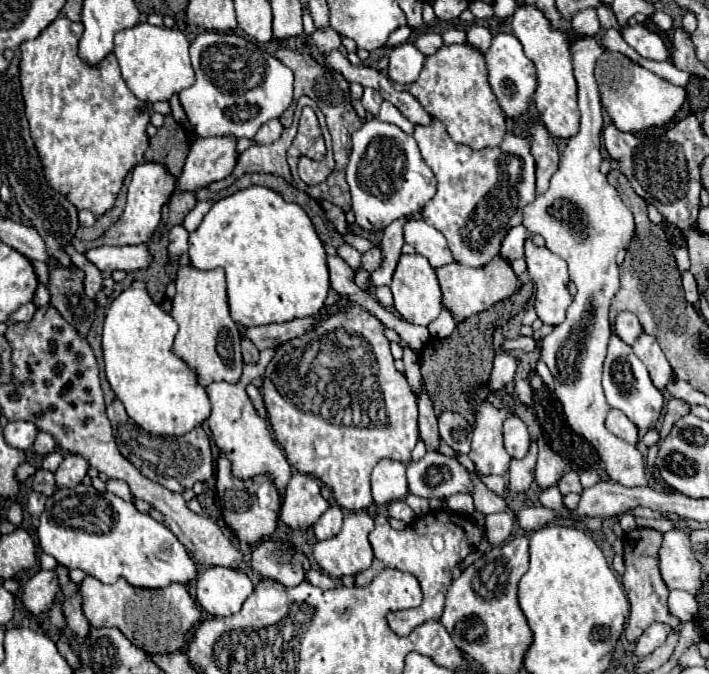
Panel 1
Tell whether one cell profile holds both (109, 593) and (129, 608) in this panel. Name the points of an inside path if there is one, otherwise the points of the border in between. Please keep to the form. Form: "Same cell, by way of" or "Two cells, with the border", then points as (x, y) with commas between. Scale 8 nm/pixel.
Same cell, by way of (121, 601)

